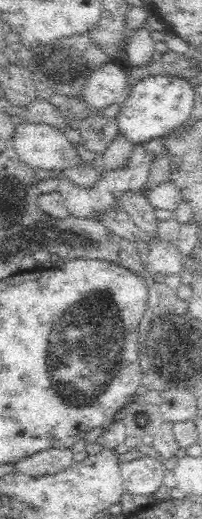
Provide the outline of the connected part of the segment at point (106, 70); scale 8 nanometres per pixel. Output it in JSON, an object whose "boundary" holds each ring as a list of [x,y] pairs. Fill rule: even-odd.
{"boundary":[[[114,60],[98,66],[89,74],[87,84],[83,87],[83,100],[95,109],[104,109],[116,101],[128,96],[124,63]]]}

